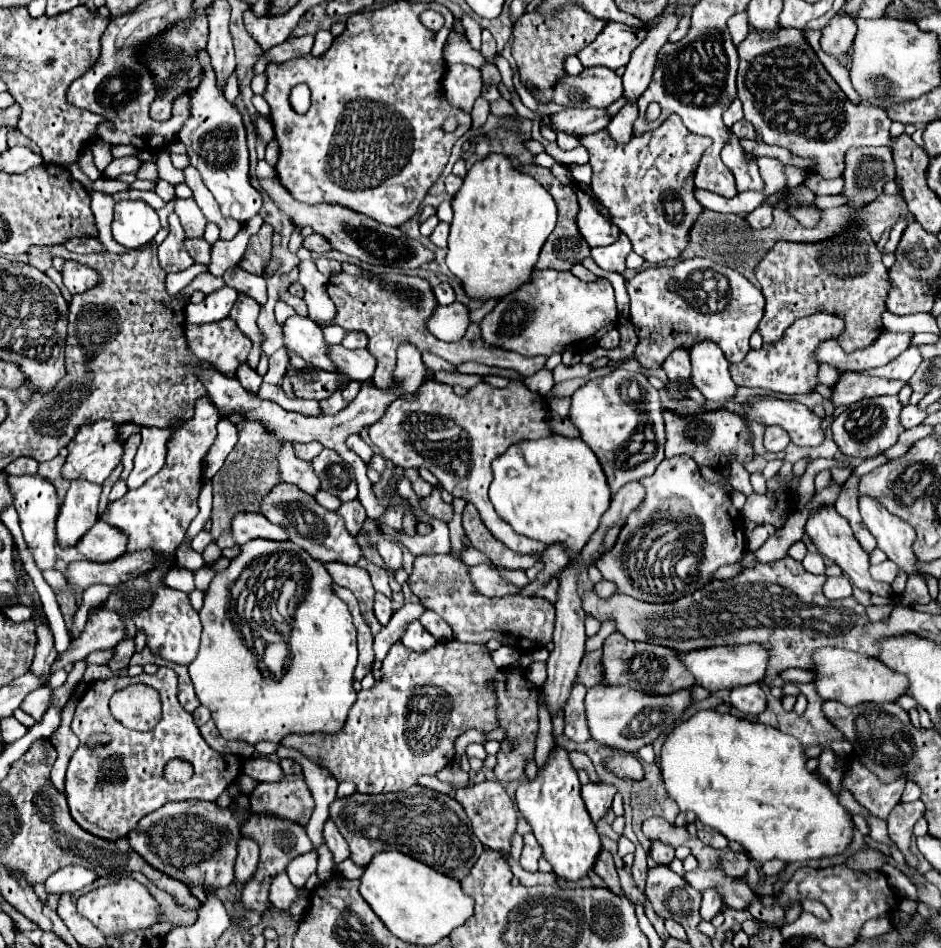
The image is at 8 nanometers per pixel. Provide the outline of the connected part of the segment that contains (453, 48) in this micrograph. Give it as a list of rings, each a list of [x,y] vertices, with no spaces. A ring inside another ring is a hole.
[[[450,32],[443,52],[446,64],[470,64],[480,68],[484,64],[484,56],[476,52],[466,40],[462,40],[456,32]]]

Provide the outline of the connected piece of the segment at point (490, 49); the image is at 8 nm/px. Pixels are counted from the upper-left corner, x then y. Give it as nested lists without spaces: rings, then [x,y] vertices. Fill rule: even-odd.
[[[482,30],[482,54],[488,56],[488,62],[494,62],[496,56],[496,42],[488,30]]]

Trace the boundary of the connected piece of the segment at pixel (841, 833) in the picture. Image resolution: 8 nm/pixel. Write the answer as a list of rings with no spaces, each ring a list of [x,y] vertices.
[[[698,710],[666,734],[660,754],[660,774],[668,796],[682,812],[694,812],[704,826],[738,842],[758,862],[768,860],[802,862],[842,852],[852,838],[852,820],[846,808],[838,804],[836,794],[826,782],[804,768],[806,756],[800,740],[782,734],[778,728],[720,714],[716,710]]]

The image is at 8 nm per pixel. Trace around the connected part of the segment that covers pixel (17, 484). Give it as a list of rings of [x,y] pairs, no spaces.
[[[8,476],[8,482],[14,494],[14,508],[20,516],[20,526],[24,532],[28,552],[34,556],[38,570],[54,570],[56,564],[54,536],[56,536],[56,516],[58,516],[58,498],[54,486],[40,476]]]

